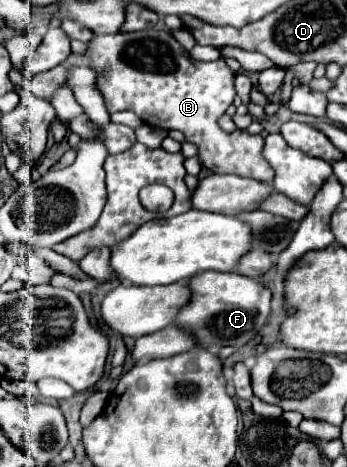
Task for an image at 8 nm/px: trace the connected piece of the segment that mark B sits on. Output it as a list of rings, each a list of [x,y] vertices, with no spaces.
[[[141,30],[141,32],[121,32],[95,36],[85,54],[71,52],[59,66],[37,74],[29,90],[47,102],[53,94],[67,86],[69,68],[91,68],[97,74],[97,90],[105,98],[107,112],[131,110],[145,124],[163,130],[181,130],[185,140],[199,148],[199,160],[205,168],[215,174],[237,174],[245,178],[255,178],[261,182],[273,182],[273,168],[265,164],[263,146],[265,138],[251,136],[246,130],[223,132],[217,124],[219,116],[225,114],[227,106],[233,102],[233,72],[223,58],[215,62],[193,62],[189,54],[179,46],[171,32],[165,30]]]

